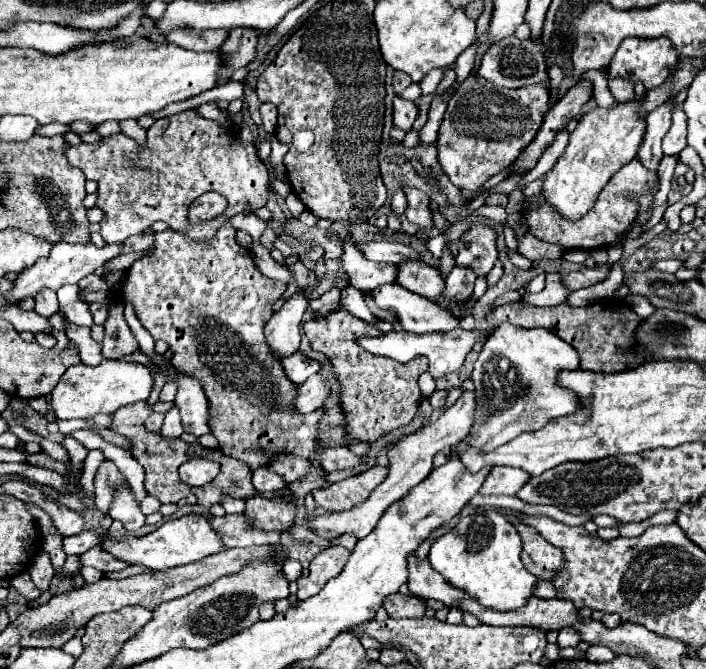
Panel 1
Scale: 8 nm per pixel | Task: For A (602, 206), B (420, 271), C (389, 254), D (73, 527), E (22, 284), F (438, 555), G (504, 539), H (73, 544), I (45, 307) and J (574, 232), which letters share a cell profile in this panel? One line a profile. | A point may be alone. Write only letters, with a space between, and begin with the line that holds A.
A J
B
C
D
E
F G
H
I

